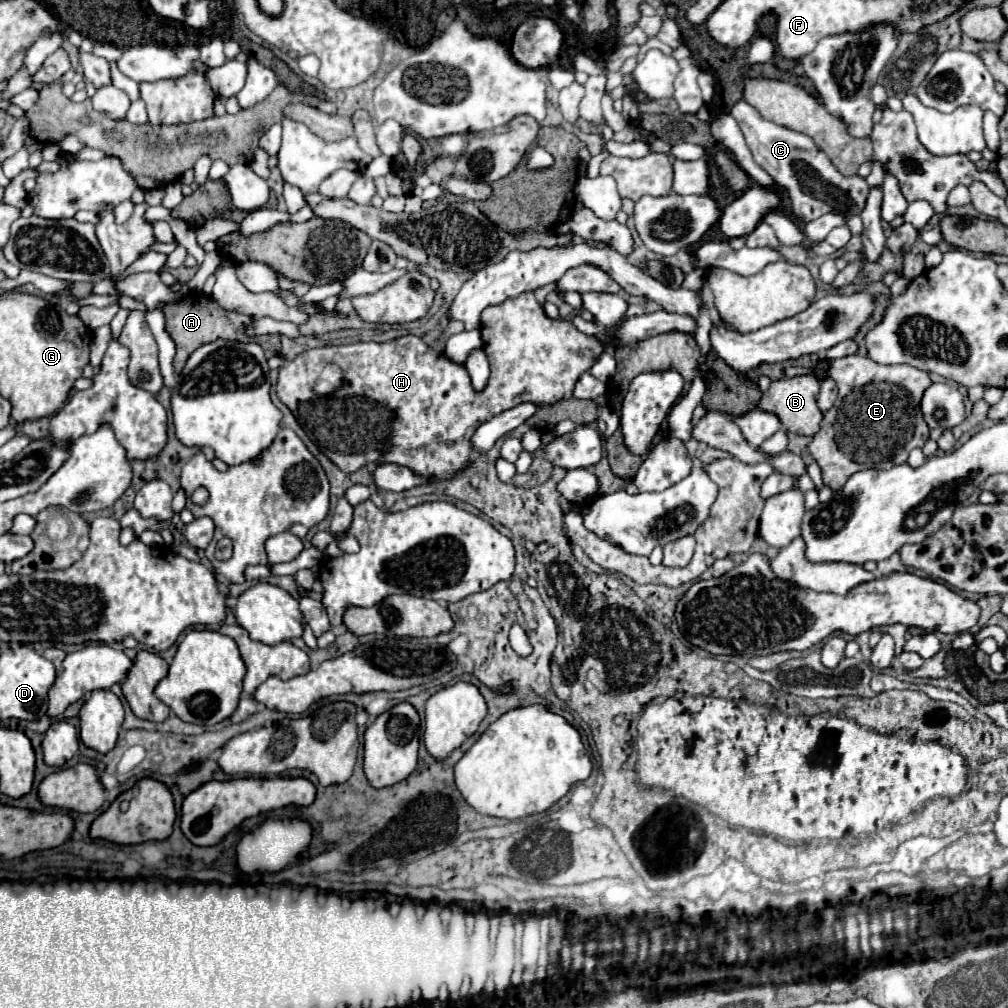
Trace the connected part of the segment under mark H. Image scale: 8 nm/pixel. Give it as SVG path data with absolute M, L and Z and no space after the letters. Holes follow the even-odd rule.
M524 293L502 301L494 309L486 309L482 313L482 339L492 373L486 389L480 393L472 389L470 375L464 365L458 365L446 355L436 353L432 347L424 345L420 337L414 335L406 335L388 343L370 341L304 351L296 359L286 361L280 367L280 381L276 385L276 393L278 399L292 411L296 421L302 423L304 431L312 433L310 437L316 447L344 473L352 473L358 471L362 465L382 461L412 467L412 471L420 475L434 475L434 479L440 481L450 479L452 475L468 467L468 463L472 461L472 449L468 439L480 423L520 403L552 405L560 399L570 399L580 375L590 371L590 367L604 351L620 347L620 343L612 335L608 335L606 343L602 343L598 337L580 333L570 321L548 319L534 293ZM326 363L338 363L342 367L342 371L346 373L348 387L336 391L334 395L314 399L312 387Z

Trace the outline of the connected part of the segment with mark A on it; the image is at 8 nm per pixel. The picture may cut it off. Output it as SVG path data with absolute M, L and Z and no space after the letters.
M192 291L188 293L186 297L182 297L180 301L176 303L170 303L168 307L164 307L164 319L166 319L166 331L170 333L170 337L174 339L176 343L176 357L174 357L174 371L180 373L184 369L184 363L188 359L188 355L204 345L204 343L210 343L210 341L216 341L216 339L228 339L228 341L258 341L266 353L266 357L272 357L272 355L278 355L280 353L280 339L278 335L264 335L264 337L246 337L242 327L238 325L244 325L250 321L250 317L246 315L238 315L238 313L230 313L230 311L224 311L214 299L210 297L202 297L198 291Z

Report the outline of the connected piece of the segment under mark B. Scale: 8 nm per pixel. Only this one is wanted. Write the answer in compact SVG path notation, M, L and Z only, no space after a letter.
M800 375L800 377L792 377L792 379L778 379L772 381L772 385L768 387L768 391L762 395L758 407L774 413L780 417L782 425L790 431L790 433L798 433L798 435L816 435L820 429L820 421L822 421L822 411L816 405L816 395L820 389L820 381L814 375Z

